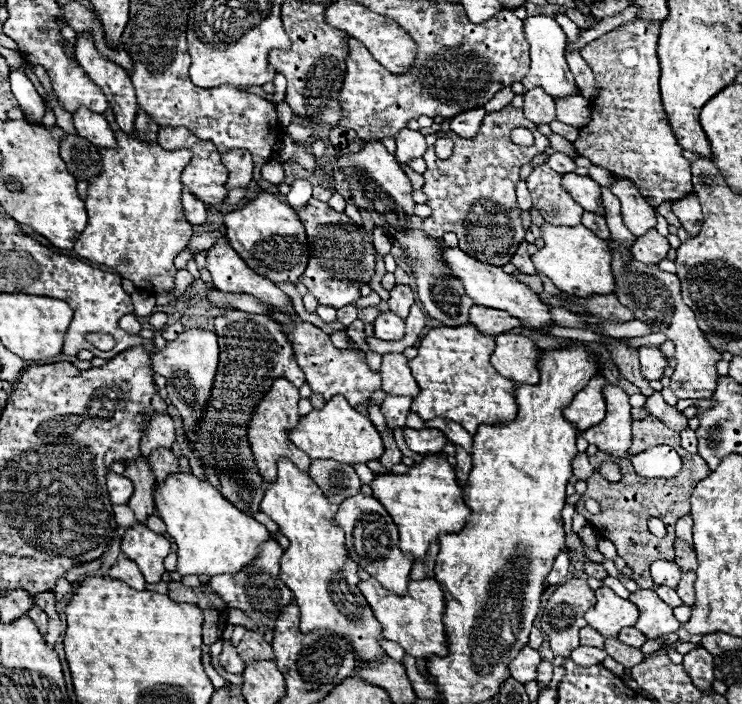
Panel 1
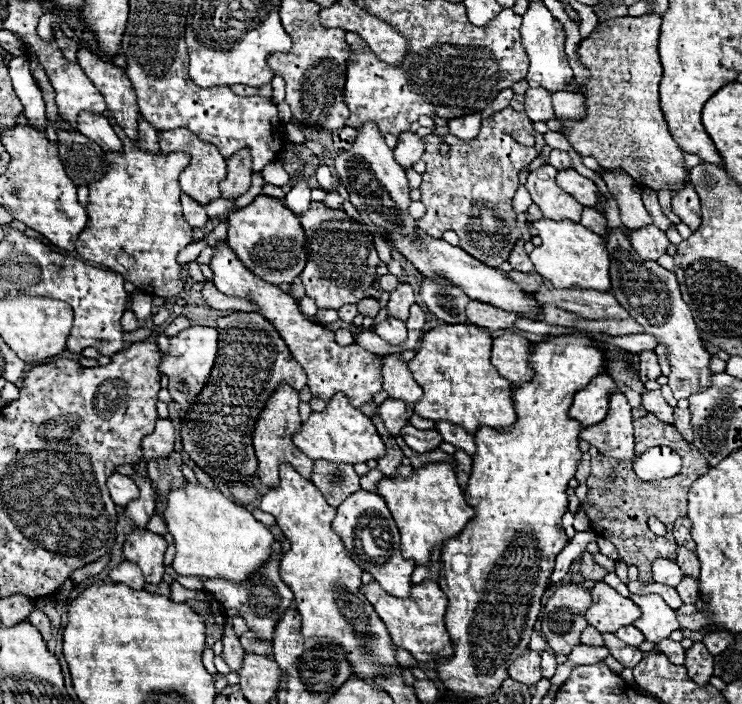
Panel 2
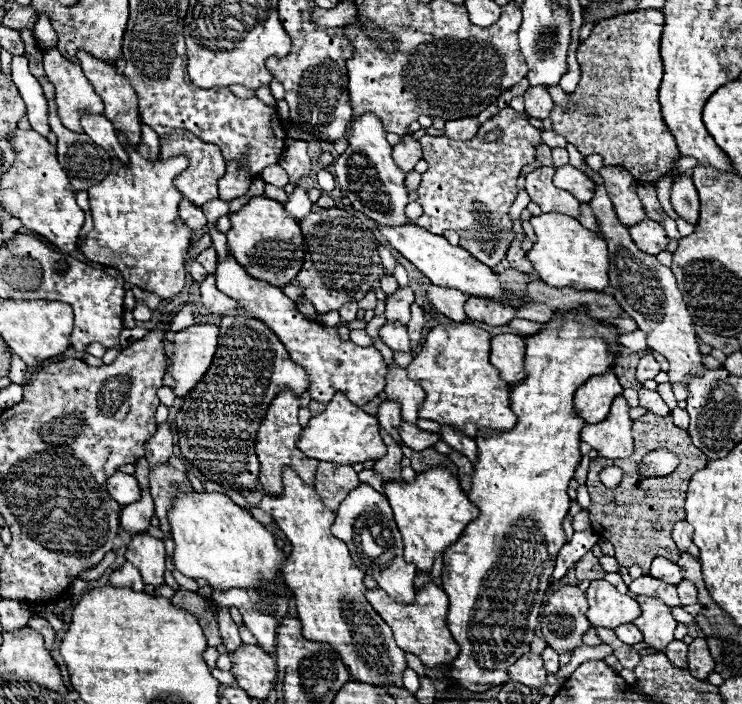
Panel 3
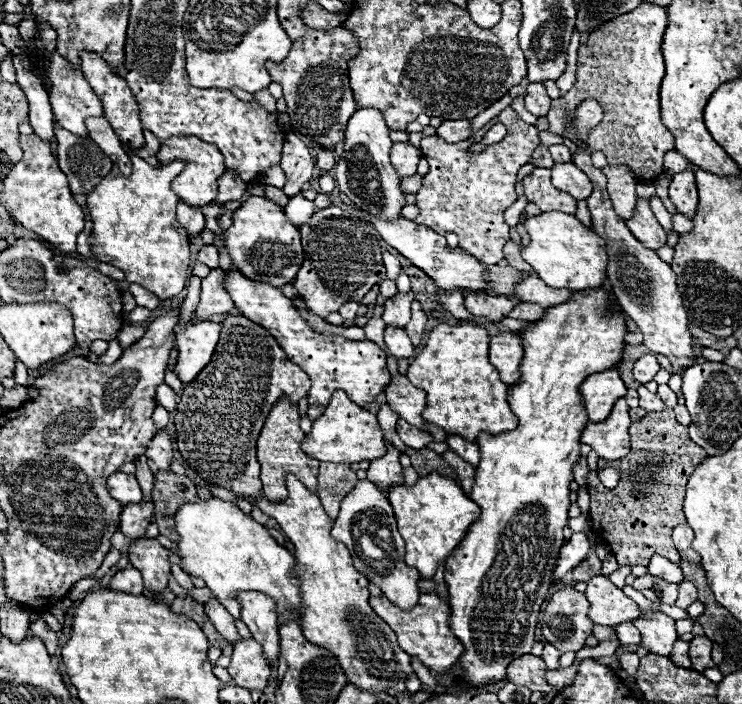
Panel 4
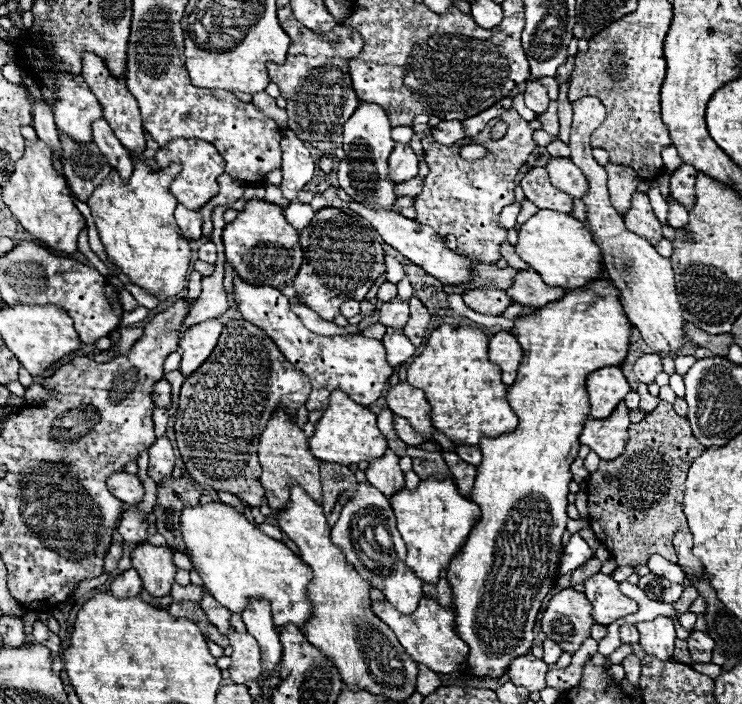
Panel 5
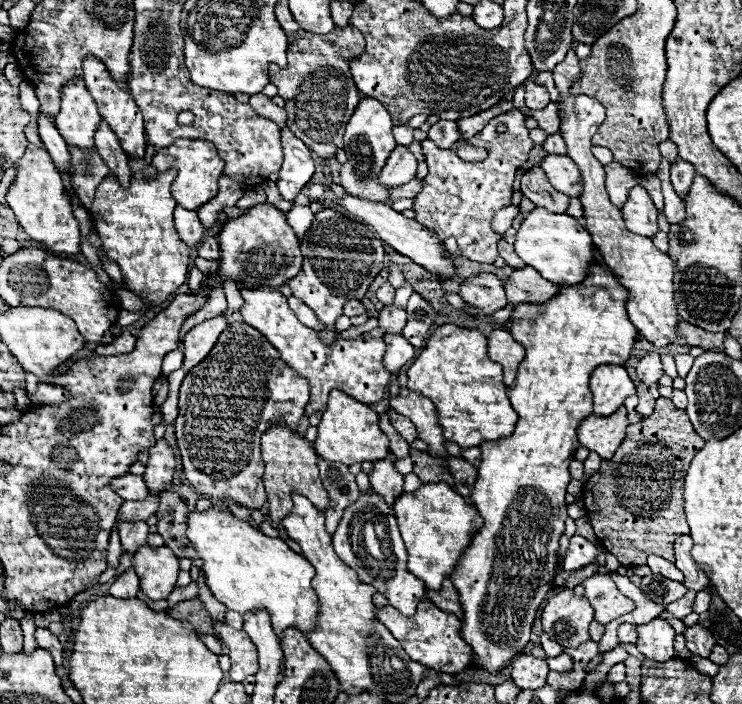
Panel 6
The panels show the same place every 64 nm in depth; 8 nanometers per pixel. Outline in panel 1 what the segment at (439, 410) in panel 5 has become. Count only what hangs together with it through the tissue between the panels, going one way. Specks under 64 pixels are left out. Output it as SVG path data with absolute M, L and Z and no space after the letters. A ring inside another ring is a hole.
M440 326L432 328L418 346L418 356L408 362L420 394L412 402L412 412L422 420L448 418L464 426L470 434L480 424L504 424L516 418L516 382L496 374L490 364L494 336L480 334L476 326Z

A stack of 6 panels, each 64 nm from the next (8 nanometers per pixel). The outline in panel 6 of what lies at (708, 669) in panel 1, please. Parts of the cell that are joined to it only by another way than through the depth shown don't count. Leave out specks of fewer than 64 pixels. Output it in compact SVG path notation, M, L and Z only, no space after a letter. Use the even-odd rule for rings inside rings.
M694 624L694 626L688 626L686 632L686 646L688 650L694 654L694 656L702 656L702 658L708 658L708 654L712 652L712 646L716 644L710 630L700 626L700 624Z

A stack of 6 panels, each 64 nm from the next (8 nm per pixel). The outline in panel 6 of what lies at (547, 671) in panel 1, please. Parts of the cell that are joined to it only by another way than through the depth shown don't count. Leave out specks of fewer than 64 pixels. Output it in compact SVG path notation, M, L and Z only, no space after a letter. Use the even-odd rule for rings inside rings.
M546 632L540 634L540 644L542 644L542 648L546 650L546 656L548 656L548 658L554 658L554 656L562 654L562 648L560 648Z

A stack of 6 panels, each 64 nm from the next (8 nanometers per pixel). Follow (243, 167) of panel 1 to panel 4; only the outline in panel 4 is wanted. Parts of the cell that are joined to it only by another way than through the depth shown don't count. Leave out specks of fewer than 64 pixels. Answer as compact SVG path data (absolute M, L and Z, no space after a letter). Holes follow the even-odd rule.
M228 172L218 178L218 186L220 186L220 192L214 200L216 204L226 204L230 200L240 200L242 194L248 188L246 182L240 182L240 178L236 178L236 174L228 174Z

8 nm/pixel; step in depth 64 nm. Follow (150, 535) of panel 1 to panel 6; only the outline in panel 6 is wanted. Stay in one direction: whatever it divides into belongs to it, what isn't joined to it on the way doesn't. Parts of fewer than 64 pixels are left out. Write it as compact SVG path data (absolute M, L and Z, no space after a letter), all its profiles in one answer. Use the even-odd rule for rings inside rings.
M144 546L132 556L134 570L140 578L140 590L150 600L164 600L176 588L180 572L178 558L166 546Z

